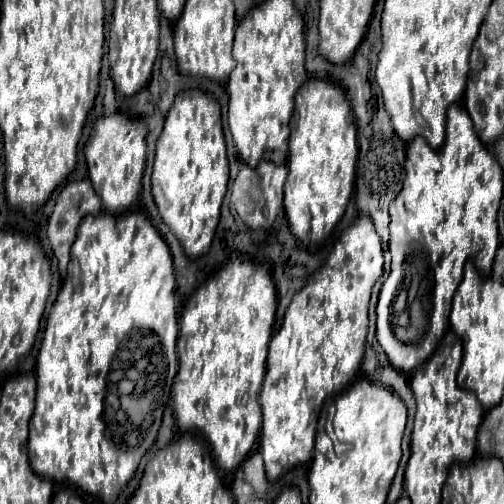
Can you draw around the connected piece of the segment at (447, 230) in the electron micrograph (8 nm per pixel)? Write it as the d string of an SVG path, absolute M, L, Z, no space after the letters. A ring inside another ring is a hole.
M462 104L448 108L448 128L442 148L430 148L424 138L414 138L406 148L406 176L400 196L390 204L390 276L386 278L376 306L376 338L390 364L400 372L422 366L442 340L452 308L454 292L462 280L462 268L468 258L478 264L482 274L492 272L492 260L498 250L498 208L502 200L502 168L496 156L474 136L470 116Z

